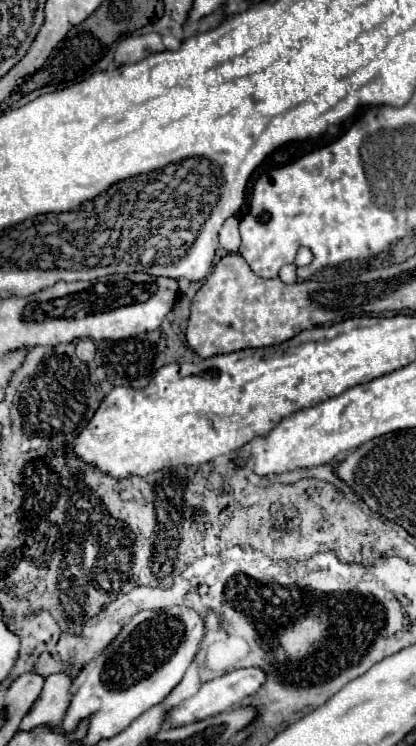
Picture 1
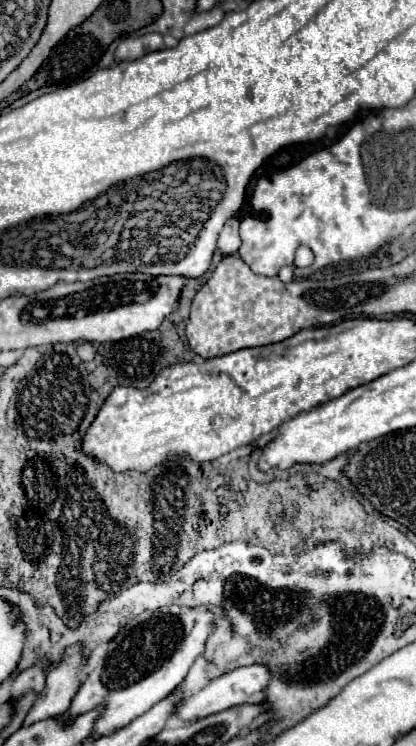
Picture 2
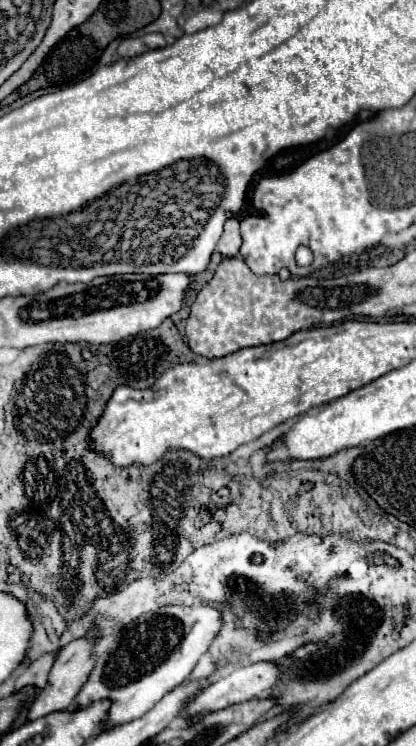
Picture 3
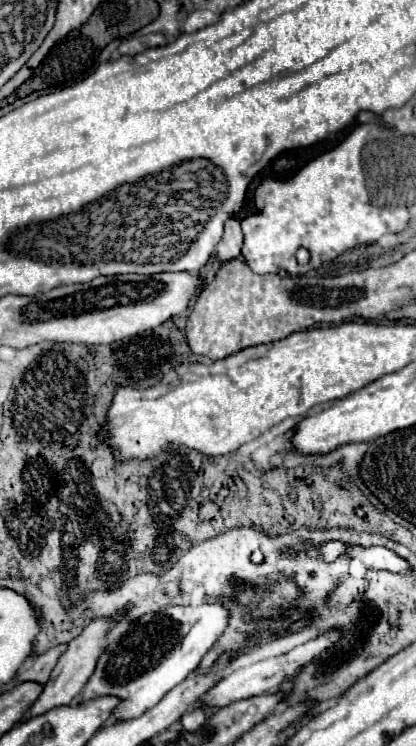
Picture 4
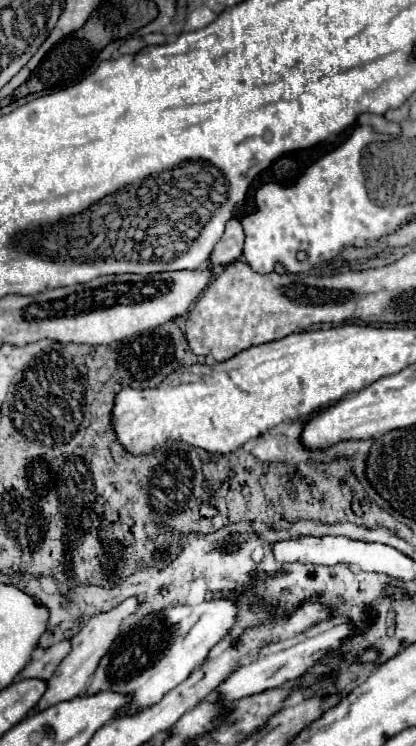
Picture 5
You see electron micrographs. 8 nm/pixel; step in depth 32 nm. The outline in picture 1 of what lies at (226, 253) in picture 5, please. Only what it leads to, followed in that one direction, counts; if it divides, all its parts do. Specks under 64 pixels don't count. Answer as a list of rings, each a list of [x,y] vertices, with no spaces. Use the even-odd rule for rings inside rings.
[[[232,216],[224,222],[220,230],[220,246],[226,252],[238,252],[240,248],[240,234],[238,234],[238,220]]]

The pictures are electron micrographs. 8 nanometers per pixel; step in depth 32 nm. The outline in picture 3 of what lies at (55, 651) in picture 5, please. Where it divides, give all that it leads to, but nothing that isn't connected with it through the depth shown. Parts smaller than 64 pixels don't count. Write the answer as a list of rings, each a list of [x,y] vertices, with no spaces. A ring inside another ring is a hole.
[[[56,654],[40,656],[40,660],[20,666],[16,672],[16,682],[14,682],[14,692],[20,692],[26,686],[34,686],[36,690],[42,690],[48,680],[48,672],[56,660]]]

